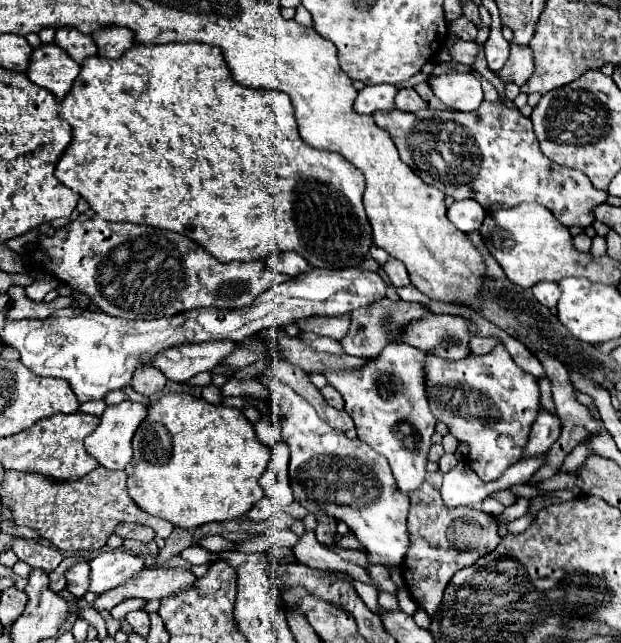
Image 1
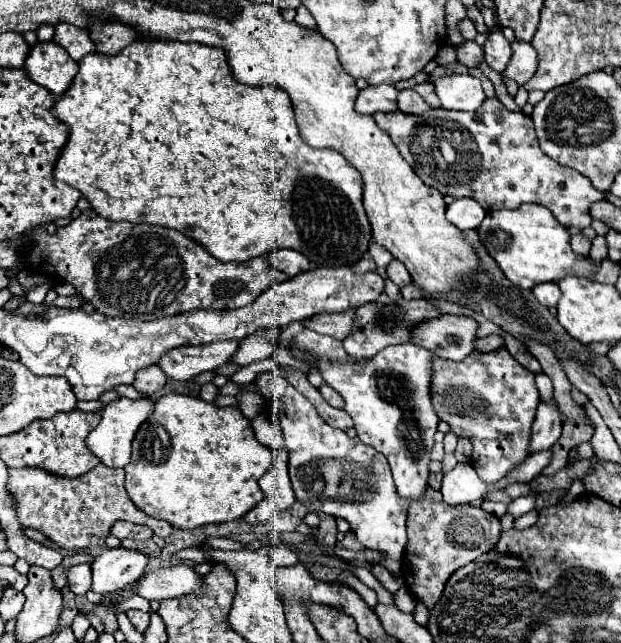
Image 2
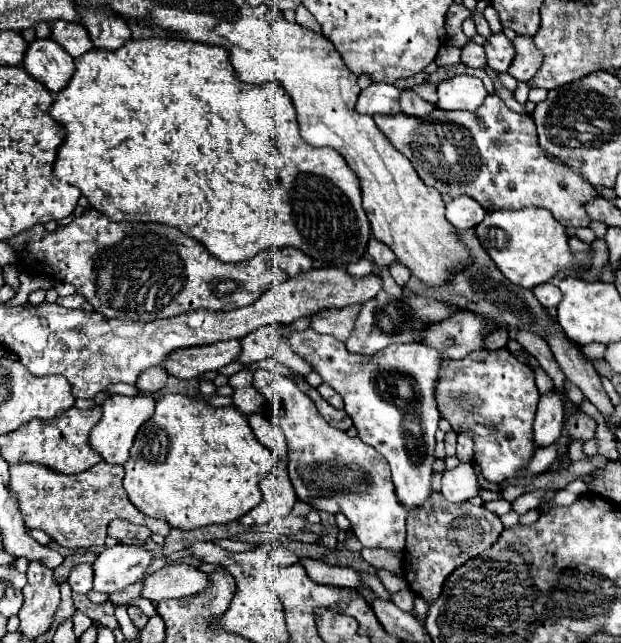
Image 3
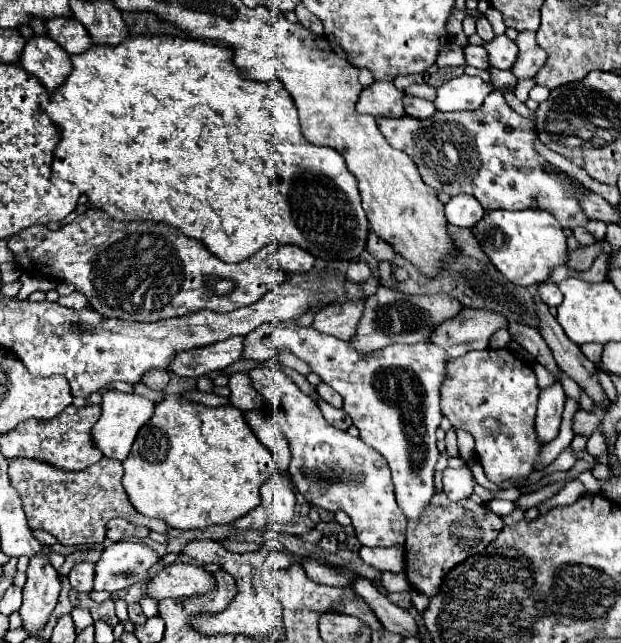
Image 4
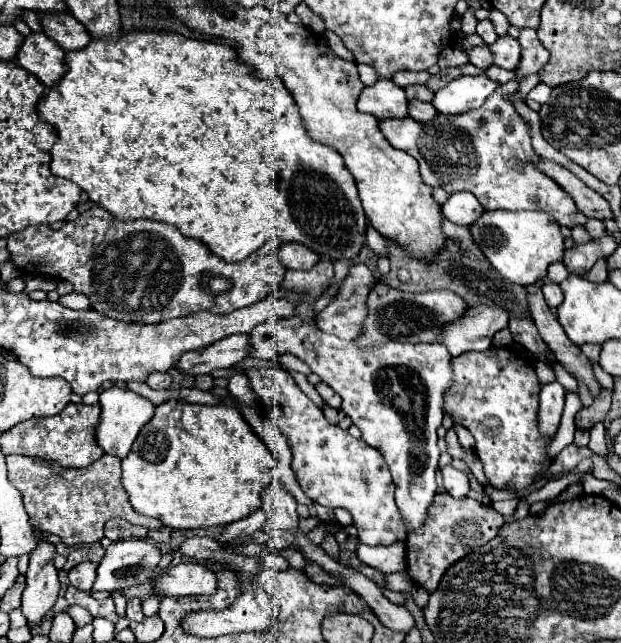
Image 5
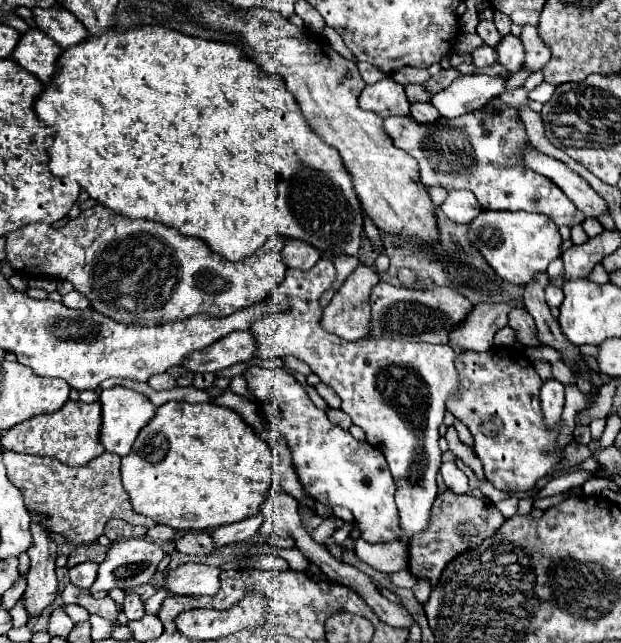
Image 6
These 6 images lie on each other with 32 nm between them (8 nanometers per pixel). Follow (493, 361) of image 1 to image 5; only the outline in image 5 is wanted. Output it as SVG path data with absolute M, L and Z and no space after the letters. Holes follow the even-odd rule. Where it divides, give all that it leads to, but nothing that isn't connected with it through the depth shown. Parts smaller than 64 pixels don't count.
M488 348L484 352L460 354L452 360L452 366L454 366L454 386L446 394L444 412L450 414L454 422L466 426L470 434L476 438L474 452L484 464L484 474L488 482L500 490L524 492L532 488L536 480L544 476L552 464L552 458L548 458L548 444L552 442L552 438L544 436L538 426L540 380L532 364L506 348Z

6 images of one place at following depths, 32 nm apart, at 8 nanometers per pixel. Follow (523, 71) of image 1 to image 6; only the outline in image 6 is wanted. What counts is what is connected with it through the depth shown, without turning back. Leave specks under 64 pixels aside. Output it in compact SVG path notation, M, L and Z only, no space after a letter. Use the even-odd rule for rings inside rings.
M522 26L522 34L520 34L524 48L526 48L526 62L524 68L536 72L542 70L544 64L550 60L552 50L548 50L548 44L544 44L544 40L540 40L538 36L538 28L536 26Z

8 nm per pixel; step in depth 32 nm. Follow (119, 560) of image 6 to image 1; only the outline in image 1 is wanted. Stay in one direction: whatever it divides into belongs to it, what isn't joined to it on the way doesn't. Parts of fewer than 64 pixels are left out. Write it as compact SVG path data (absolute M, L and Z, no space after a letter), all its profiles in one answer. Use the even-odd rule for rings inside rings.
M122 548L100 552L90 562L90 592L108 592L102 588L118 588L124 580L132 580L144 568L144 558ZM98 588L98 590L92 590Z

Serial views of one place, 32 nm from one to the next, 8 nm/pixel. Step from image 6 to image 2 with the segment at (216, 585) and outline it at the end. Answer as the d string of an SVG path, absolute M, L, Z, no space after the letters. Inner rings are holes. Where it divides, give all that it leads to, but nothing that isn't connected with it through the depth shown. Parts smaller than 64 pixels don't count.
M168 566L158 568L156 572L146 572L138 580L138 596L146 600L164 600L174 596L186 596L200 590L204 578L194 572L190 566Z

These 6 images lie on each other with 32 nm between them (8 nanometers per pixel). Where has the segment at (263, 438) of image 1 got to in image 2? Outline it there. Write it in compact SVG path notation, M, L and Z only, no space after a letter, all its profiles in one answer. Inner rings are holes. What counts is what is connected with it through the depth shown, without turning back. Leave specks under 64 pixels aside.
M258 414L256 418L250 420L256 438L266 444L272 452L276 452L278 448L284 448L284 436L280 432L280 424L268 420L264 414Z

